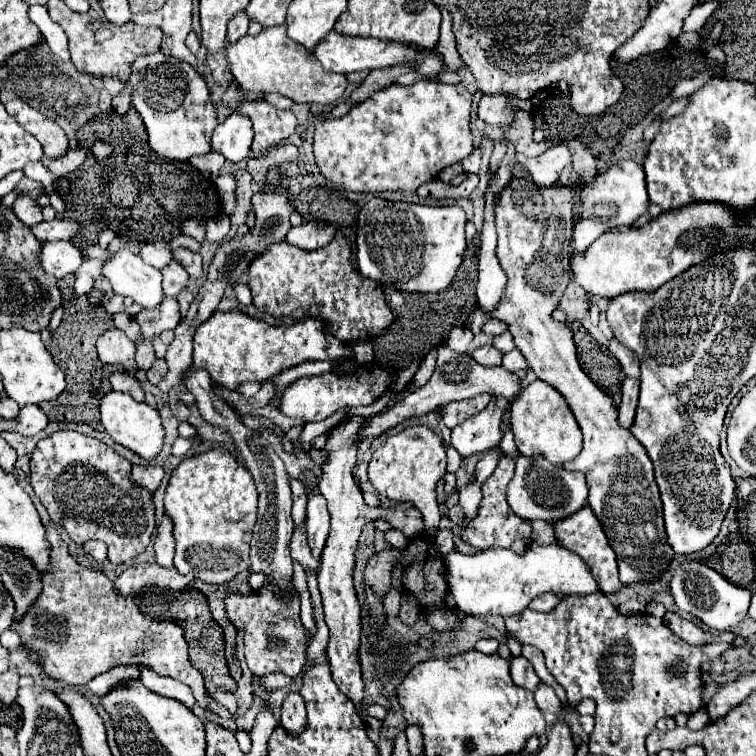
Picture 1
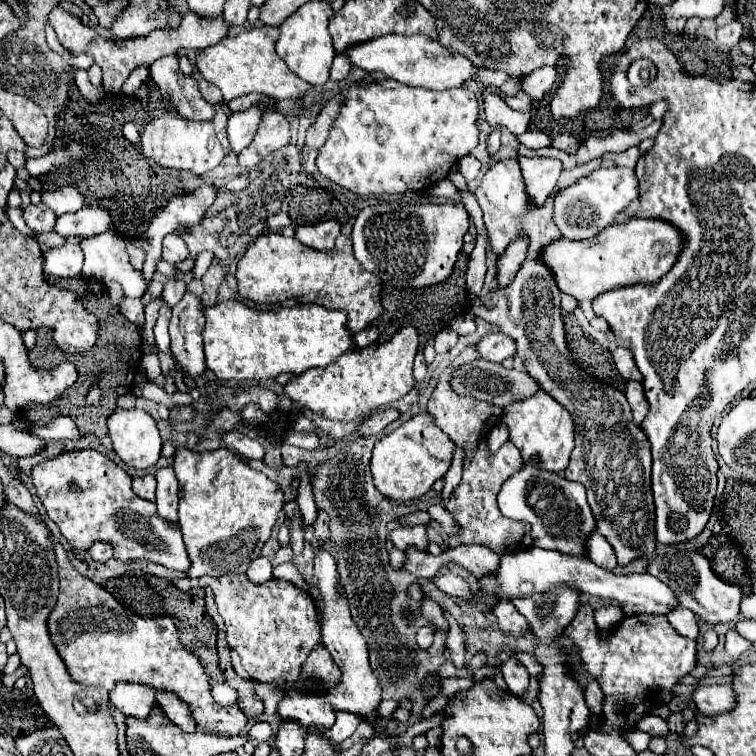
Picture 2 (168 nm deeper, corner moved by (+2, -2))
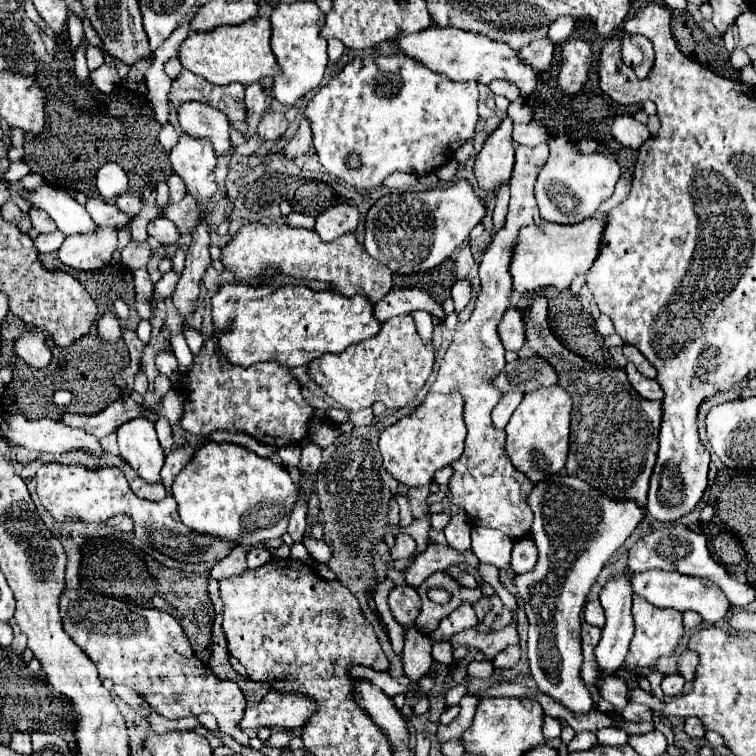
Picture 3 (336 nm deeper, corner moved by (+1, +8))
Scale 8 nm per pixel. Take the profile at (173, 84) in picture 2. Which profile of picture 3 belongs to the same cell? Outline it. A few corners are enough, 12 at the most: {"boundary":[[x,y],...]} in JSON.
{"boundary":[[183,102],[183,132],[209,138],[217,156],[229,150],[229,122],[219,108]]}

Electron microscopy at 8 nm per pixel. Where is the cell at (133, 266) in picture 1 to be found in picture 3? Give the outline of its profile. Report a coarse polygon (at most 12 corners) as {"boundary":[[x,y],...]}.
{"boundary":[[45,184],[27,202],[47,210],[69,234],[93,232],[97,224],[69,194]]}

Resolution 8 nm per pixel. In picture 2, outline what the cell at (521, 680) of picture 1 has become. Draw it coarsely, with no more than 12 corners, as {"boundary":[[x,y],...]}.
{"boundary":[[516,656],[502,664],[512,694],[526,692],[530,676]]}

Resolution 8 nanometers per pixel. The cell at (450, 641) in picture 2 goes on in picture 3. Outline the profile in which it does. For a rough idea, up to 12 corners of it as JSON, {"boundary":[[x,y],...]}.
{"boundary":[[473,660],[467,674],[475,678],[489,678],[495,670],[491,662]]}

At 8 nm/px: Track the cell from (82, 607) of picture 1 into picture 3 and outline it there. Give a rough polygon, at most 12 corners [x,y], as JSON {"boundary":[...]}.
{"boundary":[[79,590],[63,630],[101,678],[245,740],[247,700],[171,614]]}

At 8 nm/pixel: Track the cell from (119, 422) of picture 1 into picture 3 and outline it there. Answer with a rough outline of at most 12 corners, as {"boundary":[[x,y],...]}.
{"boundary":[[155,424],[117,428],[121,456],[147,482],[159,480],[163,448]]}

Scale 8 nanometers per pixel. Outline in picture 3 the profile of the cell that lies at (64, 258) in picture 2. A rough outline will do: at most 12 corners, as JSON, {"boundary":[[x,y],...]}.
{"boundary":[[117,228],[67,236],[59,260],[73,270],[109,264]]}

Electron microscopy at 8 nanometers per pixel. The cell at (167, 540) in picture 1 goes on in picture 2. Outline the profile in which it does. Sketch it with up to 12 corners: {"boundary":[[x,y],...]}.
{"boundary":[[174,468],[156,470],[158,514],[178,520],[178,480]]}

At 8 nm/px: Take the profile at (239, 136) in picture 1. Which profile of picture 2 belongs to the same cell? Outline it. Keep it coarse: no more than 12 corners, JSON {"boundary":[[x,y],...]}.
{"boundary":[[268,106],[234,112],[228,120],[228,140],[238,154],[252,142]]}

